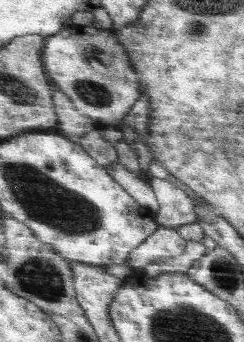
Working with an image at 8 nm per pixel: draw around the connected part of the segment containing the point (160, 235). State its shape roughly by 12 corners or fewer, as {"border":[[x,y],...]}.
{"border":[[159,226],[129,257],[144,273],[154,261],[182,255],[186,240]]}

